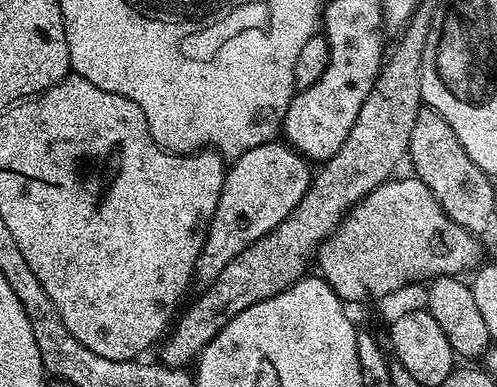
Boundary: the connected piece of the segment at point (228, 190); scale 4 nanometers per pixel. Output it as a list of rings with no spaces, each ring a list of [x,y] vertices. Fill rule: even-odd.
[[[271,142],[261,144],[248,154],[240,154],[240,158],[233,161],[226,169],[224,186],[220,190],[220,202],[216,206],[216,214],[212,218],[210,228],[206,232],[206,241],[202,247],[200,258],[196,258],[194,280],[205,286],[214,281],[252,242],[264,238],[304,198],[310,189],[312,168],[305,156],[299,154],[285,142]]]

